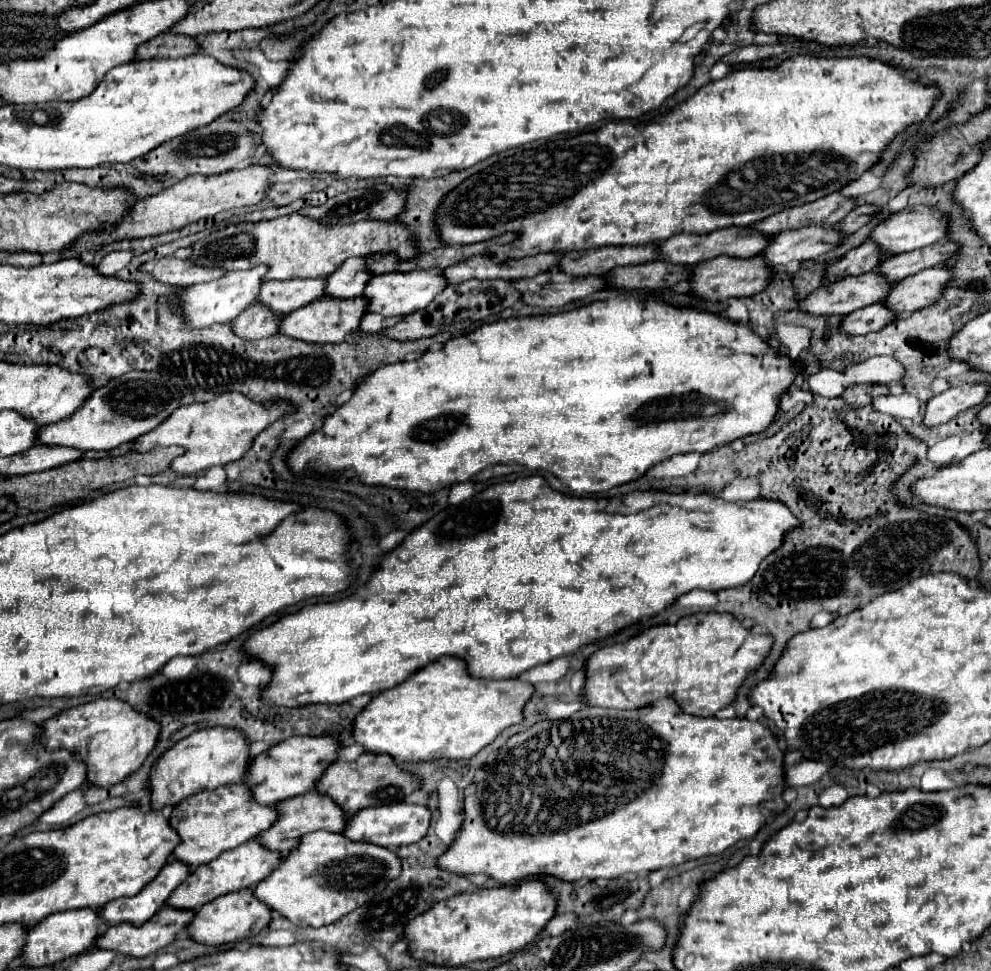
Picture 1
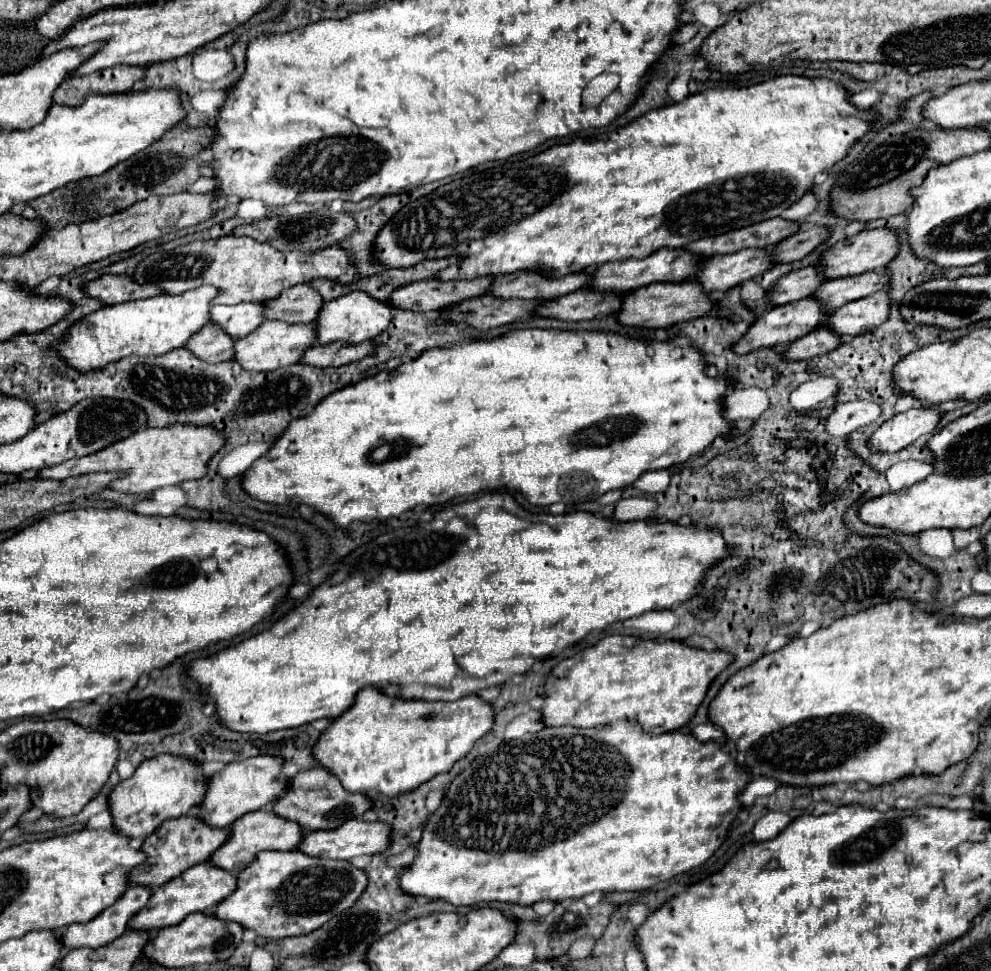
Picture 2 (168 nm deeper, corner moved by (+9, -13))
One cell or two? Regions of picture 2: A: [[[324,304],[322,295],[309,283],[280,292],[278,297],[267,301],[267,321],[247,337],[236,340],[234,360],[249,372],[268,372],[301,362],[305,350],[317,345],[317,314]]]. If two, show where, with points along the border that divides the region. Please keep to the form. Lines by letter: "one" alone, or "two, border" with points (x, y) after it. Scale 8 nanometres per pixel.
A: two, border (267, 320), (279, 319), (288, 323), (316, 321)

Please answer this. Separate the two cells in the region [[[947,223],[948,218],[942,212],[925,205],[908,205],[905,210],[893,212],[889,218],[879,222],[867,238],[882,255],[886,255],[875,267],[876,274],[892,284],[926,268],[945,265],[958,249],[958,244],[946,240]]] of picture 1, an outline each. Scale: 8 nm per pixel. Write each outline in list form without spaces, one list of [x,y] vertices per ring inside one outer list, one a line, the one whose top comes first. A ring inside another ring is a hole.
[[[908,205],[901,212],[893,212],[889,218],[882,220],[871,229],[868,236],[870,243],[874,243],[882,255],[897,255],[925,248],[946,240],[948,218],[937,209],[925,205]]]
[[[940,240],[940,242],[925,246],[925,248],[918,248],[918,250],[886,255],[874,271],[892,284],[926,268],[945,265],[956,249],[958,249],[958,244],[953,241]]]

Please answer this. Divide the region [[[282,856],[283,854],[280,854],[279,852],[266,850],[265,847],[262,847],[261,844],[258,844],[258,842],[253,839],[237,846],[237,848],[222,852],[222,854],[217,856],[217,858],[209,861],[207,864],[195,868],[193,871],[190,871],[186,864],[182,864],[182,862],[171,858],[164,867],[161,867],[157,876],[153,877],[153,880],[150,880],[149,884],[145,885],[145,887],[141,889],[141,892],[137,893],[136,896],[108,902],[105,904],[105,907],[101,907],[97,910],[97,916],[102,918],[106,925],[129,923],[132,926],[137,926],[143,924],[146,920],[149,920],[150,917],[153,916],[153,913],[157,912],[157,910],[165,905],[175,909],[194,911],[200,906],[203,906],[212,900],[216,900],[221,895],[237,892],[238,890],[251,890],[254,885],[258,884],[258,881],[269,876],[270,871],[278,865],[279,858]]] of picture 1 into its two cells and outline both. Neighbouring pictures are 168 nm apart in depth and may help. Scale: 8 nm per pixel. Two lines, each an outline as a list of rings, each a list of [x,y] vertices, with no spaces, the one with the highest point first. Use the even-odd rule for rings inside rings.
[[[249,840],[237,848],[222,852],[220,856],[203,864],[185,877],[181,884],[165,901],[165,905],[175,909],[197,910],[200,906],[216,900],[219,896],[237,892],[238,890],[252,889],[258,881],[263,880],[276,865],[283,854],[266,850],[256,840]]]
[[[171,858],[136,896],[108,902],[105,907],[97,910],[97,916],[102,918],[106,925],[143,924],[153,913],[165,906],[167,898],[189,874],[190,869],[186,864]]]

